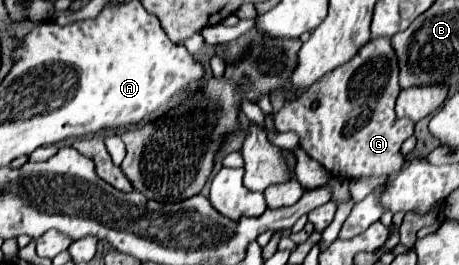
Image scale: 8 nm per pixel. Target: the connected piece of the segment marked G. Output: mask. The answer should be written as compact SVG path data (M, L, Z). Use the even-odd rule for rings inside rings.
M372 38L360 48L358 56L316 84L312 96L316 96L318 108L312 110L304 100L296 100L296 104L286 104L276 114L274 124L280 132L296 132L300 136L300 148L332 176L392 176L404 168L406 156L400 152L400 146L414 134L410 120L396 120L394 104L398 94L396 54L390 38ZM364 104L372 110L370 118L364 118Z

